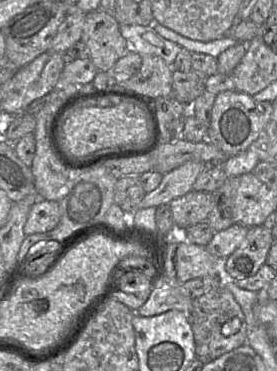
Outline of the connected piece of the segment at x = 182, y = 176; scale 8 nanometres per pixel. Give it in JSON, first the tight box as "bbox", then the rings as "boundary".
{"bbox":[138,161,204,209],"boundary":[[[187,161],[177,168],[163,174],[159,186],[152,192],[145,193],[138,209],[169,205],[169,203],[193,190],[193,185],[204,163]]]}

